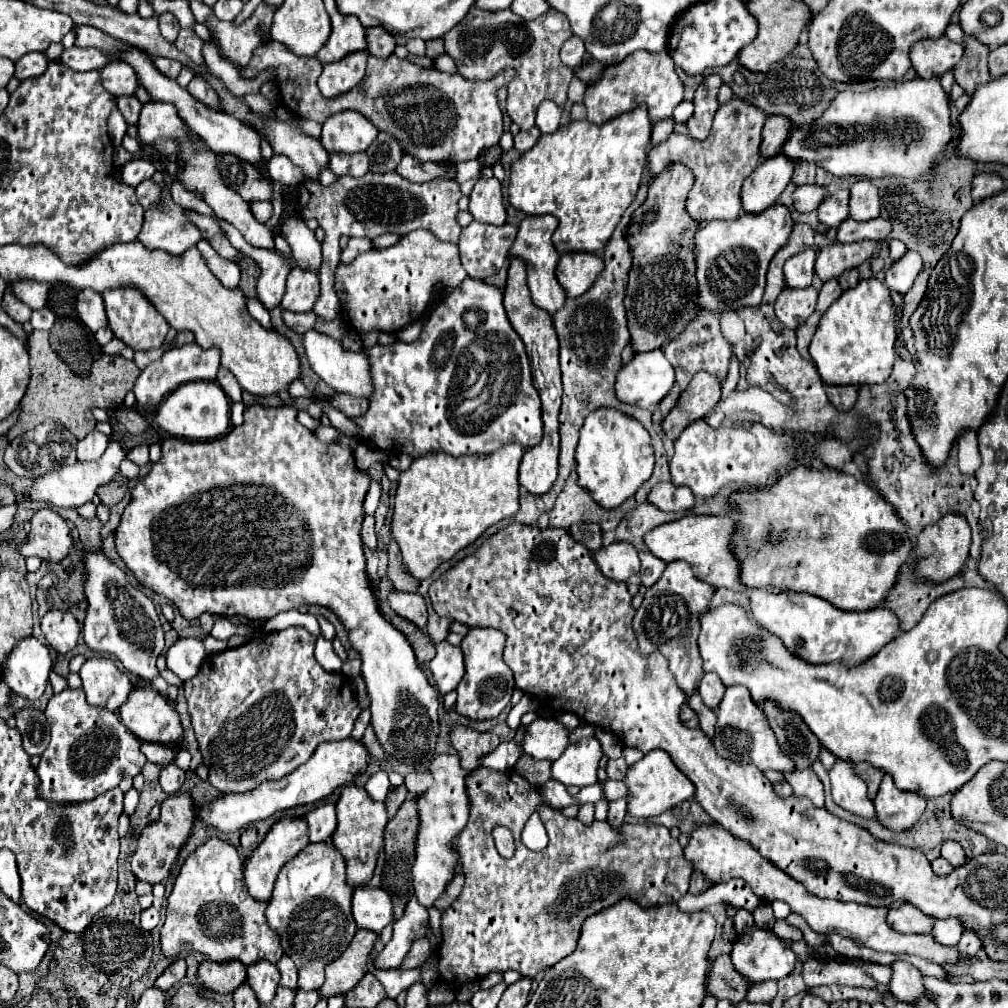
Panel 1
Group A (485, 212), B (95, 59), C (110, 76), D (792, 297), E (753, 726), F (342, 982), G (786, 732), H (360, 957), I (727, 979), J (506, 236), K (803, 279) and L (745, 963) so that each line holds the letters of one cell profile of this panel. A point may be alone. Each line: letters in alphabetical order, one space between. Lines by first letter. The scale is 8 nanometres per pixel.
A
B
C
D
E
F H
G
I
J
K
L

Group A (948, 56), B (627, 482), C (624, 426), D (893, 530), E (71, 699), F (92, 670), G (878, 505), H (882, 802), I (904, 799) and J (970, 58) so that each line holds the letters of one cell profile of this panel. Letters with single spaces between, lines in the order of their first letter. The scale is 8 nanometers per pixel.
A
B C
D G
E
F
H I
J

